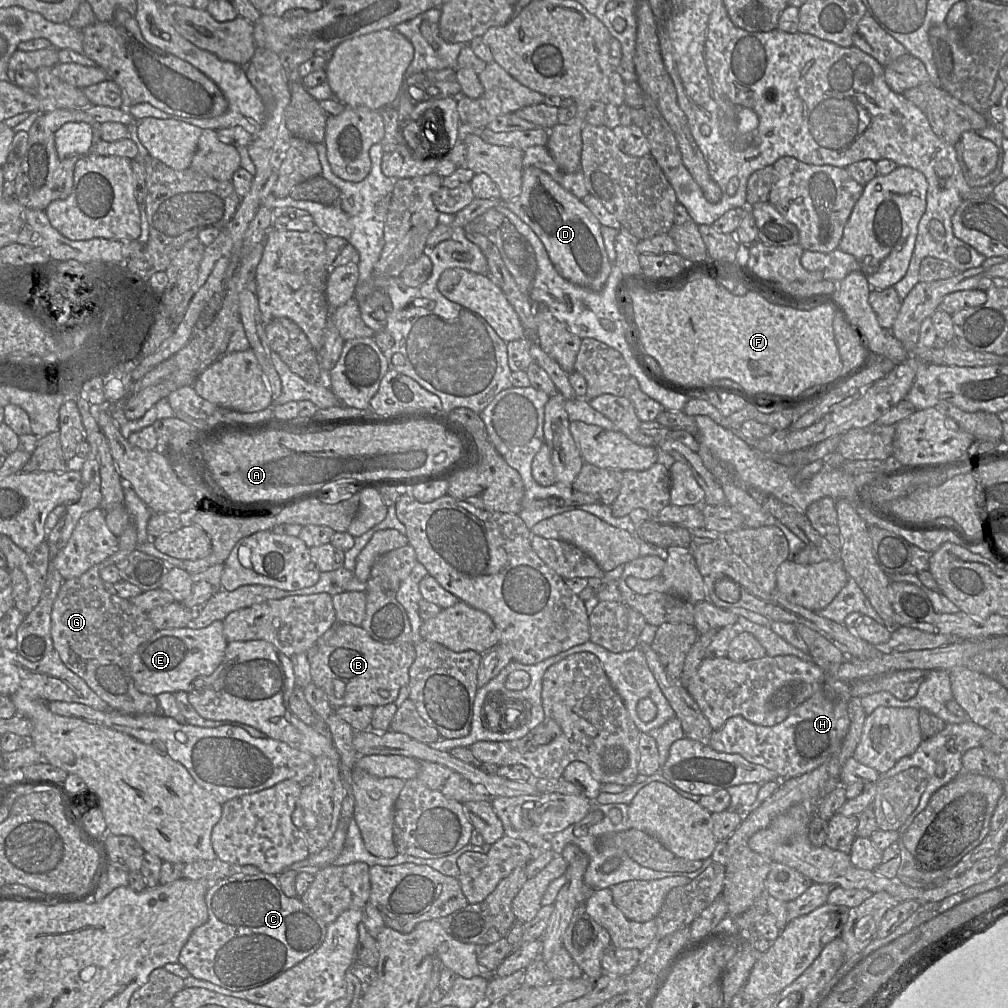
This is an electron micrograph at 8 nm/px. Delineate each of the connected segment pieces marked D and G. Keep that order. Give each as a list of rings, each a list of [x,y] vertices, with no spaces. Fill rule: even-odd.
[[[533,166],[524,168],[521,193],[516,200],[504,202],[501,198],[475,198],[454,215],[451,227],[464,227],[487,210],[497,207],[511,210],[533,230],[543,243],[556,271],[564,279],[593,291],[600,291],[604,287],[613,263],[604,246],[602,225],[582,200],[564,189],[546,172]]]
[[[130,523],[118,537],[118,550],[102,562],[92,566],[79,577],[63,580],[51,612],[51,636],[54,649],[65,666],[82,678],[103,700],[109,710],[126,714],[156,714],[159,704],[156,696],[138,691],[130,671],[130,661],[138,647],[147,641],[157,630],[147,612],[133,605],[128,599],[111,594],[104,588],[100,571],[108,565],[116,564],[137,548],[137,533]]]

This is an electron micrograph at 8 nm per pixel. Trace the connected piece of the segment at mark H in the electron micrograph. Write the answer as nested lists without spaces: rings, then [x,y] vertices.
[[[820,689],[793,709],[784,721],[773,726],[754,724],[741,715],[733,716],[719,730],[713,731],[708,745],[718,752],[739,754],[749,762],[774,771],[780,779],[786,779],[810,772],[829,761],[839,750],[849,727],[847,702],[832,700]]]

